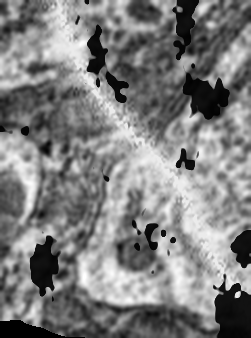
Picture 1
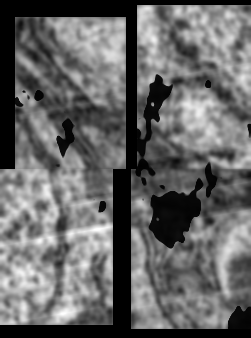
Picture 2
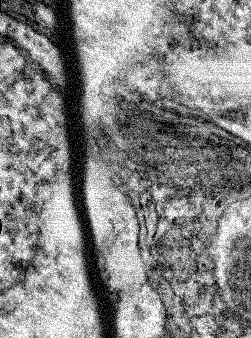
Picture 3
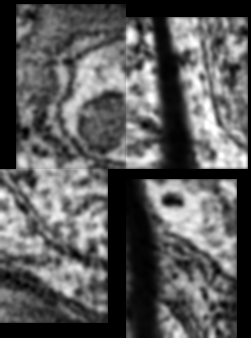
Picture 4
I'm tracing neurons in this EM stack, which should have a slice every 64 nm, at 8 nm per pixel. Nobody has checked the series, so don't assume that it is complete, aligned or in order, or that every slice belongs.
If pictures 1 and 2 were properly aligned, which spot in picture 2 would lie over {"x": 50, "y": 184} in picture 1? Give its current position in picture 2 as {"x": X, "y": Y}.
{"x": 201, "y": 256}

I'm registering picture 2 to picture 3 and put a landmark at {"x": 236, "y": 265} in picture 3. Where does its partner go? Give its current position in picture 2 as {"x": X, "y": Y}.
{"x": 240, "y": 284}

